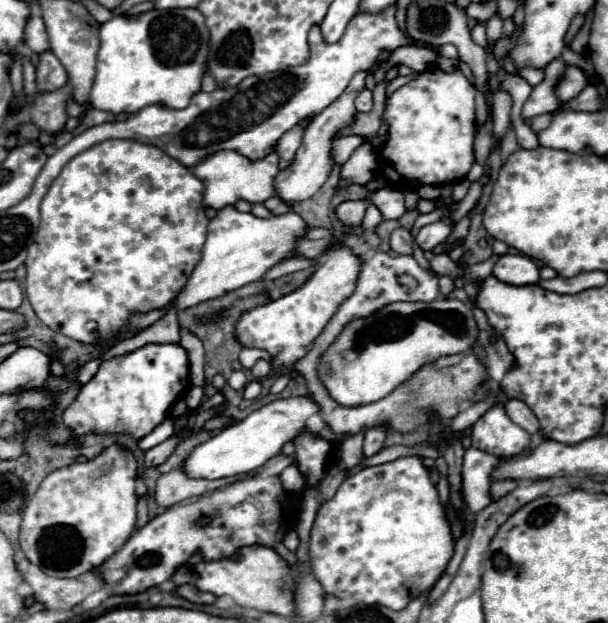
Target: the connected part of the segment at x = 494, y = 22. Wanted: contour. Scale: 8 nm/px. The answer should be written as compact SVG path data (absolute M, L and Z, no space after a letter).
M491 17L487 21L487 39L489 39L489 45L493 45L501 35L503 35L503 19L501 17Z

